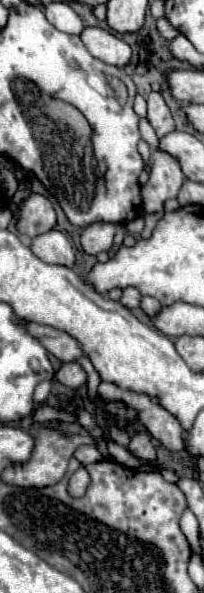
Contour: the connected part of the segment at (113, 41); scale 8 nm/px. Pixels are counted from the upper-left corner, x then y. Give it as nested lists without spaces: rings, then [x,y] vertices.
[[[84,28],[82,32],[82,42],[86,44],[88,52],[102,60],[104,64],[112,64],[112,66],[126,66],[130,64],[132,58],[132,48],[116,38],[112,32],[102,30],[102,28]]]

